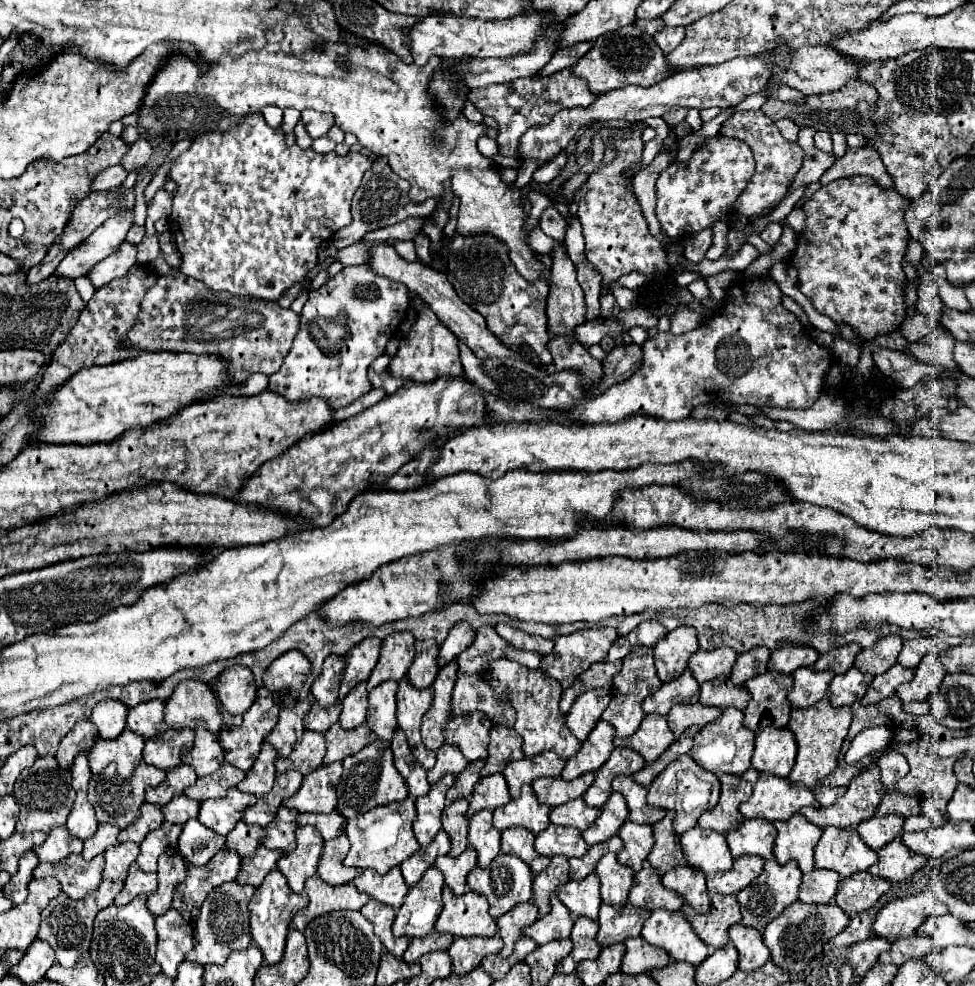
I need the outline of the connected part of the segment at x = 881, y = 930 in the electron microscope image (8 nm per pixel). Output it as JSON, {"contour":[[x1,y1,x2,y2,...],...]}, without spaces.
{"contour":[[924,894,892,900,878,912,878,918,874,922,874,934,886,938,888,942,910,936,916,932,926,914,928,912,924,906]]}

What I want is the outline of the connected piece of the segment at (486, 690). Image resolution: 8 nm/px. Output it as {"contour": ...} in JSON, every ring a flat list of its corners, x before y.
{"contour":[[482,626,482,628,478,628,476,636,474,636,474,642,470,644,470,648,466,648,456,658,456,662,458,662,458,680,456,680,456,686,454,686,454,692,452,692,452,716,480,710,480,712,484,712,498,726,506,726,506,728,514,726,514,720,516,720,514,708,510,706,510,702,506,698,498,698,494,694,492,684,490,684,492,676,490,676,488,666,490,666,490,662,500,660,500,658,508,658,508,660,520,662,520,664,524,664,528,668,538,668,538,664,542,660,542,654,538,654,538,652,526,652,526,650,510,646,506,640,502,640,496,634,494,626]]}

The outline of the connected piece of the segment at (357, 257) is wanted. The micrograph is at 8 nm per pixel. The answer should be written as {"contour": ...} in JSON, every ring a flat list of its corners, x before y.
{"contour":[[356,242,356,244,348,246,348,248,344,248,344,250,328,246,328,248,320,248,320,260,318,262,324,264,324,260,332,256,334,260,338,260,338,262,342,262,346,266,350,266,350,264,366,264,368,252,370,250,368,250,368,246,364,242]]}

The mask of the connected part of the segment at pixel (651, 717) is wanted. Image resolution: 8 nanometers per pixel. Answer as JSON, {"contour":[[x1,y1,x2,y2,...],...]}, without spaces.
{"contour":[[648,714,632,736,614,738,616,746,636,750,648,764,652,764,672,742,674,734,668,728,666,718,660,714]]}

